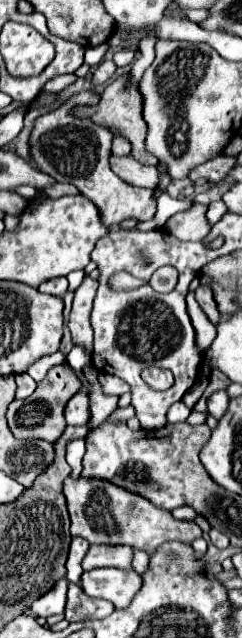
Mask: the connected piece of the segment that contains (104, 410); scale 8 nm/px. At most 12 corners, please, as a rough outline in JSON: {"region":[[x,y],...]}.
{"region":[[91,363],[81,369],[89,383],[91,419],[99,427],[117,409],[117,397],[103,393]]}

